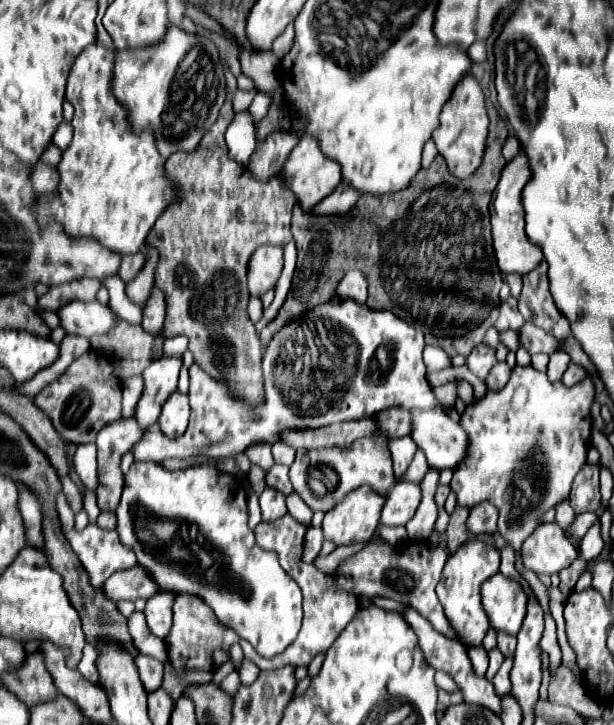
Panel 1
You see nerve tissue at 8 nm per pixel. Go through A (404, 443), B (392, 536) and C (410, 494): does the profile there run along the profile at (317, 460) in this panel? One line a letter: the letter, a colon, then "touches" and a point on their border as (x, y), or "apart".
A: touches (391, 461)
B: apart
C: touches (390, 488)

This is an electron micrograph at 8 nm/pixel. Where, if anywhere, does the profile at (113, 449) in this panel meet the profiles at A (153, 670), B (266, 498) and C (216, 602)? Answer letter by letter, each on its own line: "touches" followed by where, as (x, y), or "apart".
A: apart
B: apart
C: touches (121, 492)

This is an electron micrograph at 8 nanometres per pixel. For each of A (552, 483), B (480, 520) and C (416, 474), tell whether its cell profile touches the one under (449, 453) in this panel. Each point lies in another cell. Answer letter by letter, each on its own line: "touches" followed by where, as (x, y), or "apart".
A: touches (467, 447)
B: apart
C: touches (424, 457)

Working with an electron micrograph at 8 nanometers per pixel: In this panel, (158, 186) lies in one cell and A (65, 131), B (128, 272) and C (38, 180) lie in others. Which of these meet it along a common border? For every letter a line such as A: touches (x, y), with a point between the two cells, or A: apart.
A: touches (72, 136)
B: touches (130, 254)
C: touches (56, 184)

